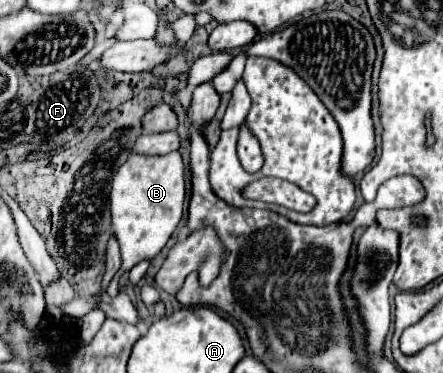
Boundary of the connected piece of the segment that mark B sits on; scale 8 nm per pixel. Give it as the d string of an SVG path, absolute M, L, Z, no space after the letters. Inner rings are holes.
M178 151L168 155L130 155L128 161L116 171L110 191L112 235L120 245L122 267L118 277L130 271L140 261L152 261L168 243L170 235L182 219L182 205L186 197L184 163Z

